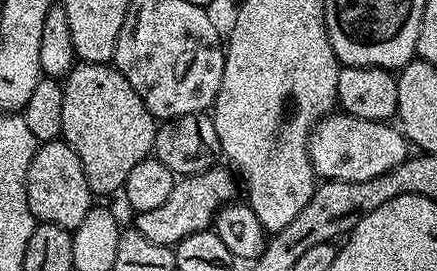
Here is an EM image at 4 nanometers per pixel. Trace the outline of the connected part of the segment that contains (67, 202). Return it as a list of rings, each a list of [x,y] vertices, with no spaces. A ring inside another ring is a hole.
[[[61,138],[39,143],[32,166],[28,166],[26,193],[35,221],[61,228],[78,228],[80,222],[84,222],[84,214],[88,214],[92,207],[92,193],[88,178],[84,178],[84,166],[80,166],[76,150],[72,150],[72,146],[68,146]]]

